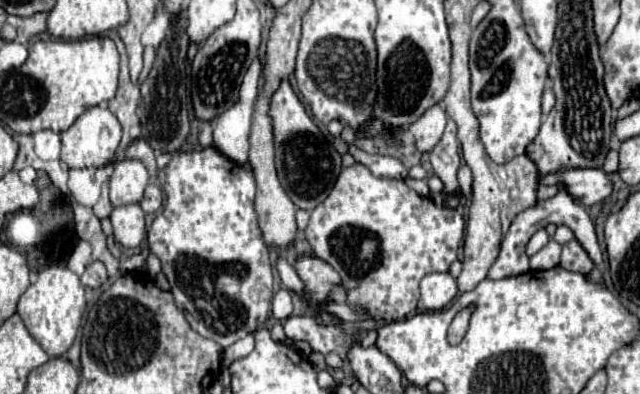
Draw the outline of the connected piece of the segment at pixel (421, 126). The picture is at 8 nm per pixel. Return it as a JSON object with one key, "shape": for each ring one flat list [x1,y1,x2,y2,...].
{"shape":[[433,105,415,123,409,125,409,131,413,133,415,145,421,153,431,151,437,145,437,141,443,135,445,123,447,123,445,109,441,105]]}

